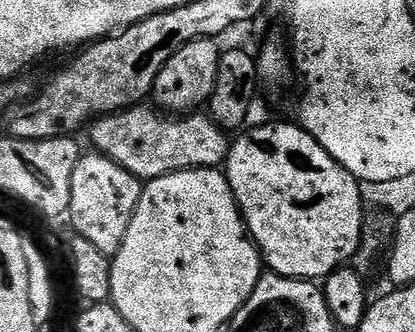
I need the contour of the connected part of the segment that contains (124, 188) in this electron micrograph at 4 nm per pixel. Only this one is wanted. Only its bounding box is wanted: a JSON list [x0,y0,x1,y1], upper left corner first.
[68,153,142,255]

